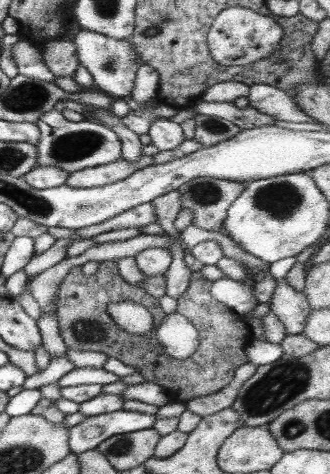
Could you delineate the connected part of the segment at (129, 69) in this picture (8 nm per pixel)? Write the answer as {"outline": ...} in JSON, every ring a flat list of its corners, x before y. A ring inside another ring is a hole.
{"outline":[[80,29,72,41,77,48,79,64,92,75,95,89,116,100,130,96,134,89,136,70,139,67,138,54,131,42,110,38,105,34,86,29]]}

